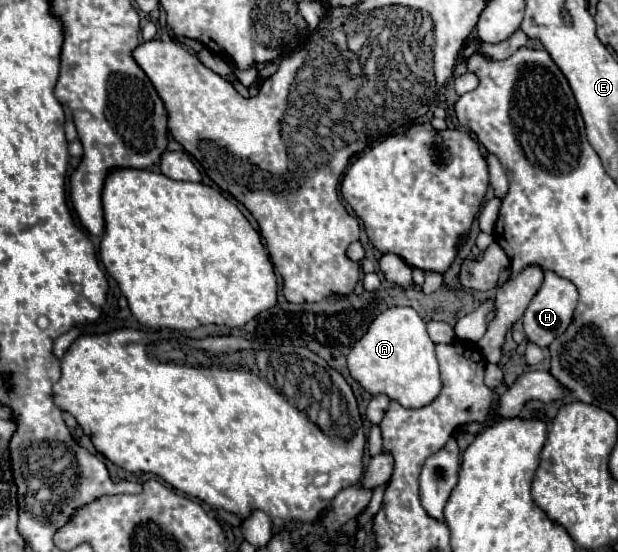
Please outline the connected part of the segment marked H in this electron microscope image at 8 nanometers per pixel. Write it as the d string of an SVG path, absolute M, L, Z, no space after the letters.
M545 270L543 286L539 288L539 292L535 294L535 298L531 300L531 304L527 306L527 310L525 310L523 318L521 318L527 340L537 344L539 348L549 348L551 340L559 338L569 328L575 306L577 306L577 288L569 280L557 276L555 272Z

